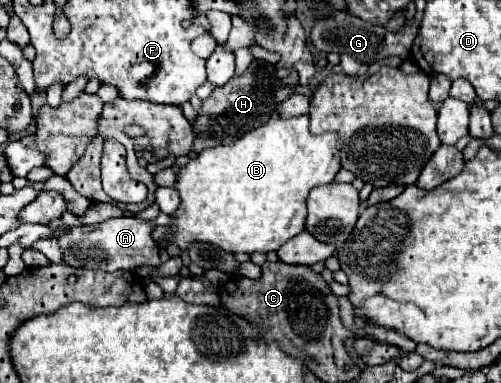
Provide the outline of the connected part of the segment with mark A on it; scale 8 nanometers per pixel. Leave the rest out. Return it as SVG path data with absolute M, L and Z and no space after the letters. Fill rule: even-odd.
M134 216L110 218L100 224L86 224L86 226L76 226L76 228L70 228L62 222L62 218L56 218L48 226L60 244L62 262L72 268L82 266L90 270L116 272L116 270L136 270L140 266L160 266L158 246L150 236L154 226ZM58 230L64 230L64 232L58 234Z

